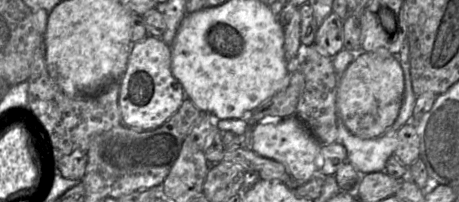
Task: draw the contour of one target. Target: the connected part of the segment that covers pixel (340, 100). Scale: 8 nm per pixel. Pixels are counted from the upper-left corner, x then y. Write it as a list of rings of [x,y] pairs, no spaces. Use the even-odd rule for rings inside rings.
[[[388,52],[361,53],[355,57],[354,61],[349,64],[347,69],[338,78],[338,86],[336,91],[336,110],[337,119],[340,119],[345,127],[354,135],[361,138],[377,138],[383,135],[395,122],[404,95],[404,74],[396,55]],[[371,114],[375,121],[369,127],[363,127],[362,118]]]

